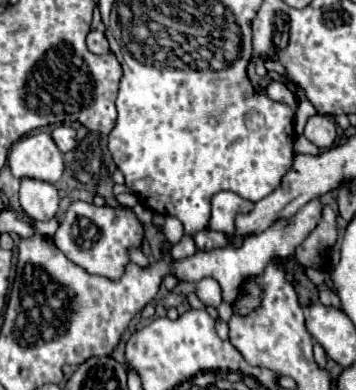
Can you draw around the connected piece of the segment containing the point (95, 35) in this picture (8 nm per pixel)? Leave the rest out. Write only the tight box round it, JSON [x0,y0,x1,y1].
[86,29,110,55]

